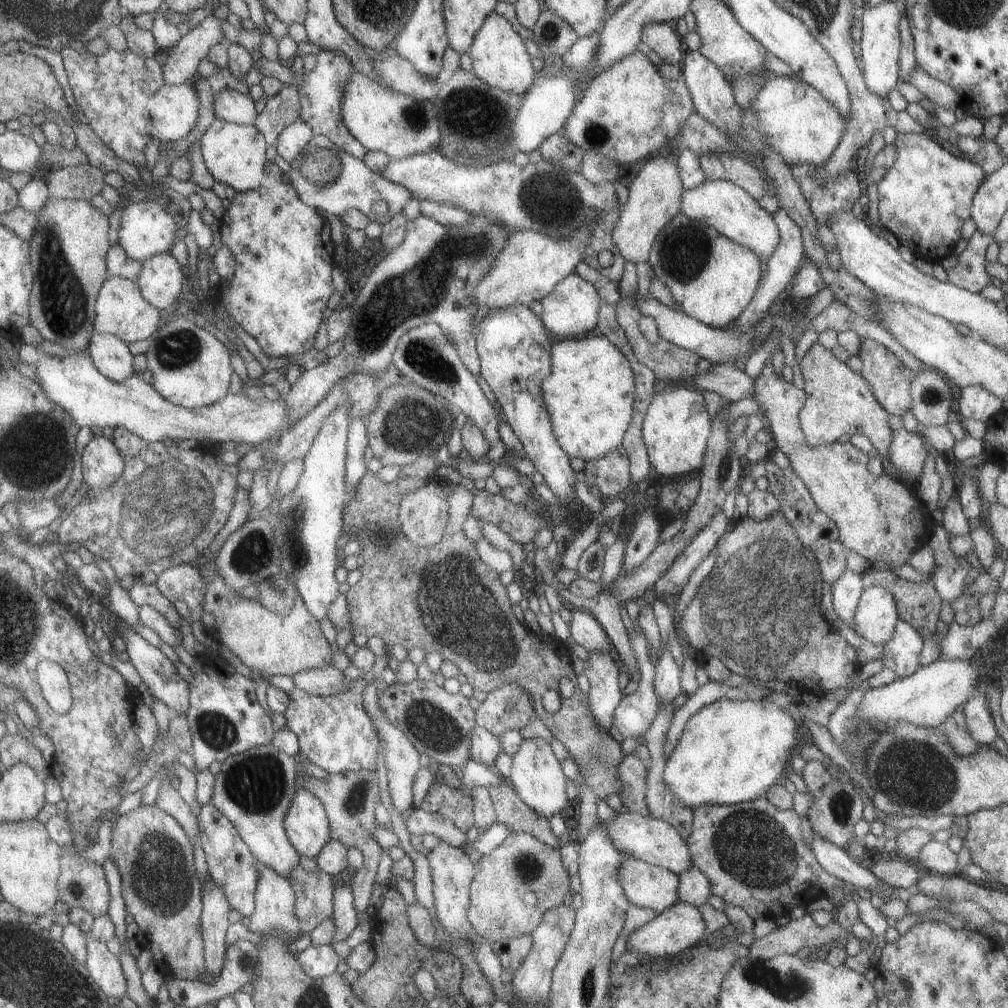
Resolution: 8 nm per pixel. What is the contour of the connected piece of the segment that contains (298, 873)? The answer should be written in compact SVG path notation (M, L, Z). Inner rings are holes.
M297 866L289 874L296 892L295 914L299 920L299 937L312 934L327 918L334 916L334 878L320 869L309 872Z

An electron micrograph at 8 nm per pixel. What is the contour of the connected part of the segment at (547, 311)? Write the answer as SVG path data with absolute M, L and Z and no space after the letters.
M569 272L565 278L561 278L540 303L542 316L539 316L539 320L543 323L543 328L553 337L576 338L594 333L598 318L599 297L595 287L585 282L578 274Z

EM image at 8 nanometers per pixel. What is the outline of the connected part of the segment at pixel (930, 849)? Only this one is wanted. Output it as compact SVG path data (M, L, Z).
M931 839L919 849L915 862L924 870L939 875L953 875L957 873L955 855L947 843Z

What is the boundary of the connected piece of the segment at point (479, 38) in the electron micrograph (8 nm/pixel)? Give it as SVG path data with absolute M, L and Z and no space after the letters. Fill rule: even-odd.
M491 13L486 17L479 32L475 35L474 42L468 50L468 56L472 59L473 72L479 77L481 82L487 86L498 88L509 94L523 95L527 88L530 88L533 80L533 68L531 68L531 58L525 52L525 46L519 38L517 32L513 32L511 24L497 13Z

